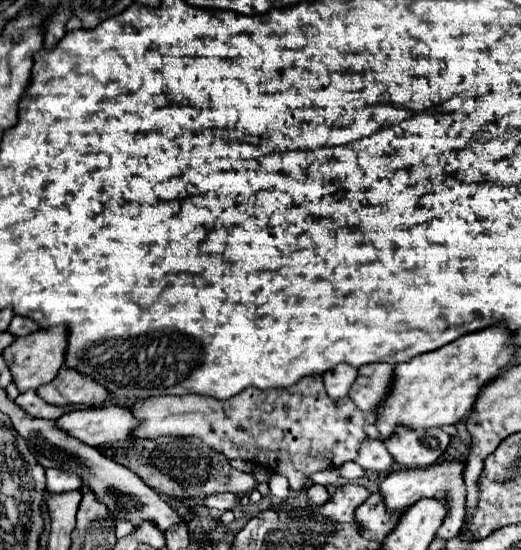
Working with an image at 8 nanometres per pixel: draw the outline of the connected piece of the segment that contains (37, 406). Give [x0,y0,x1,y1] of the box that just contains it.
[16,391,78,419]

